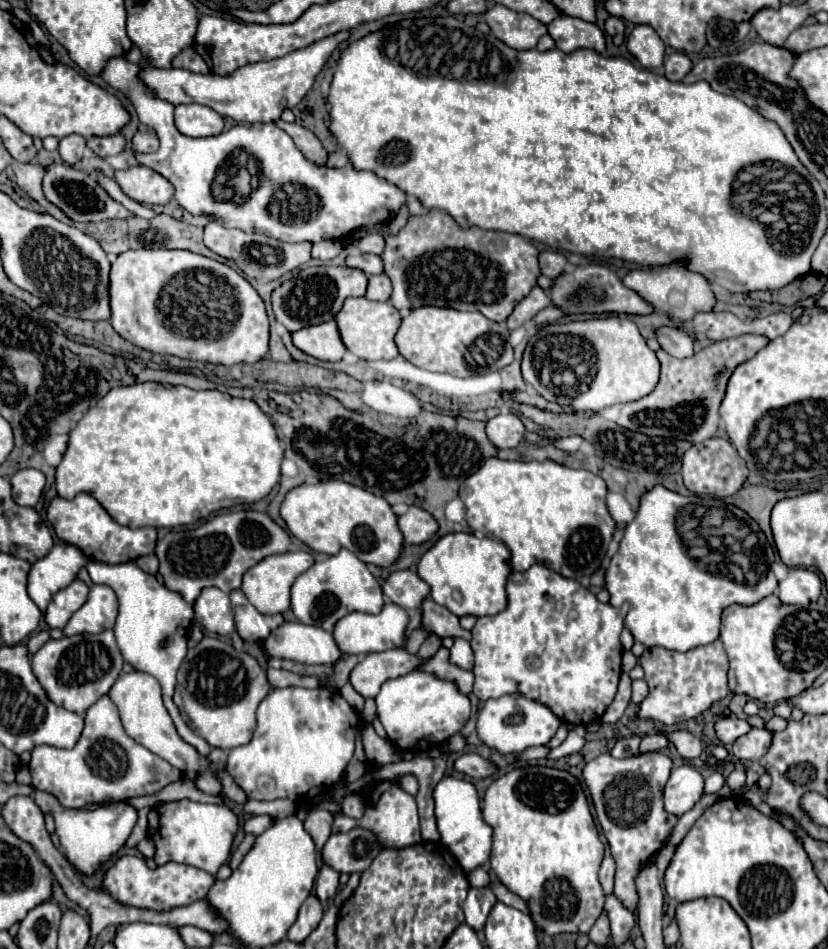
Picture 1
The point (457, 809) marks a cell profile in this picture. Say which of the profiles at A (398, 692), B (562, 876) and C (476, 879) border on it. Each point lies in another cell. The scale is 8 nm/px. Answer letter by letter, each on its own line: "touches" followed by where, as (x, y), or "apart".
A: apart
B: touches (489, 827)
C: touches (475, 868)

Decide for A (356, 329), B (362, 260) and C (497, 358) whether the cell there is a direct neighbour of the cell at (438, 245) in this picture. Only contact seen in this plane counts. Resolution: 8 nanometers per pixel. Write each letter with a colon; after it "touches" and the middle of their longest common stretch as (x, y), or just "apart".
A: touches (395, 307)
B: touches (382, 263)
C: touches (455, 309)

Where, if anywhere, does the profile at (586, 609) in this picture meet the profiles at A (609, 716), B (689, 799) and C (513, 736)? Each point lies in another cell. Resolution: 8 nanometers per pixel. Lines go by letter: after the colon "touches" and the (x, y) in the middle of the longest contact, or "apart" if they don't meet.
A: touches (613, 698)
B: apart
C: touches (528, 698)

